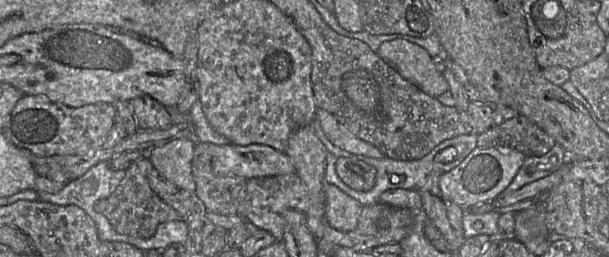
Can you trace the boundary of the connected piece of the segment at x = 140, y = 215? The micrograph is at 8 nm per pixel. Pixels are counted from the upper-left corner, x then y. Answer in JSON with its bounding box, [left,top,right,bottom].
[95,158,182,239]

